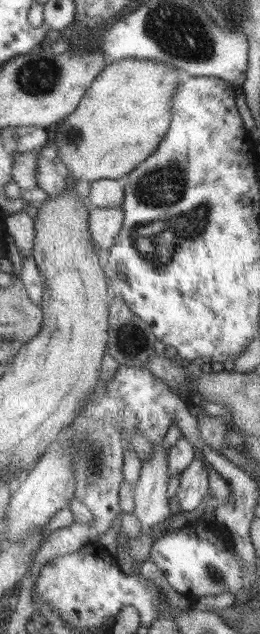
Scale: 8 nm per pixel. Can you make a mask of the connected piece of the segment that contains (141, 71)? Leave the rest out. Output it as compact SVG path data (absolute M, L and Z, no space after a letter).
M122 59L118 62L107 64L103 72L89 85L88 90L83 95L80 104L76 107L76 111L72 112L66 119L62 120L59 124L56 124L52 129L52 141L56 143L56 148L58 149L57 157L55 161L62 166L62 170L70 175L73 179L86 180L86 182L94 182L95 180L110 179L116 180L124 176L124 174L130 174L143 160L146 160L162 142L162 138L166 136L168 128L170 128L170 122L172 121L172 97L178 89L182 79L178 78L178 70L164 64L164 62L156 62L150 59Z

